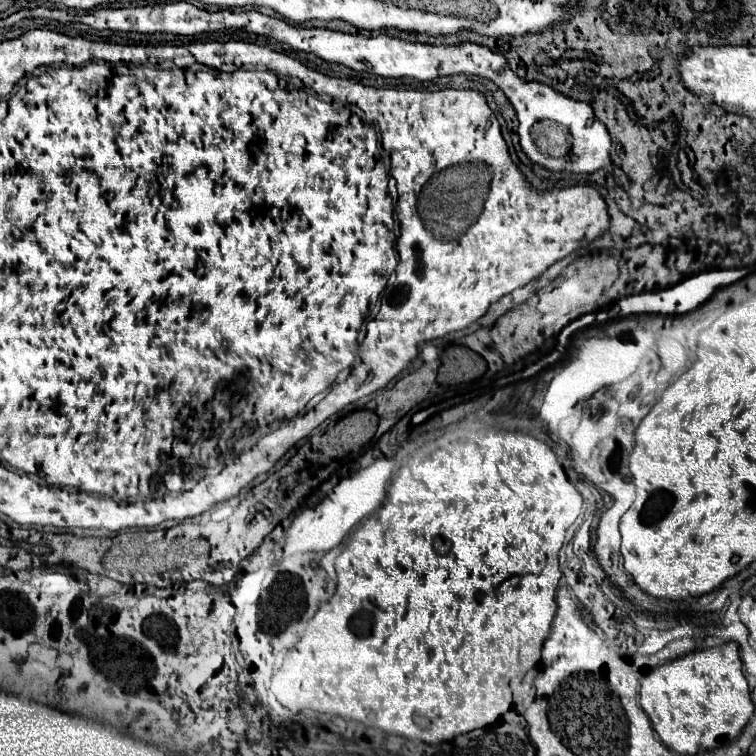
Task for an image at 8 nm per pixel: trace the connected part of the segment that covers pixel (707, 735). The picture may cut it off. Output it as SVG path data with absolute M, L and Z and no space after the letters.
M737 644L701 648L651 670L641 684L641 706L663 744L677 754L701 754L733 742L755 712Z

